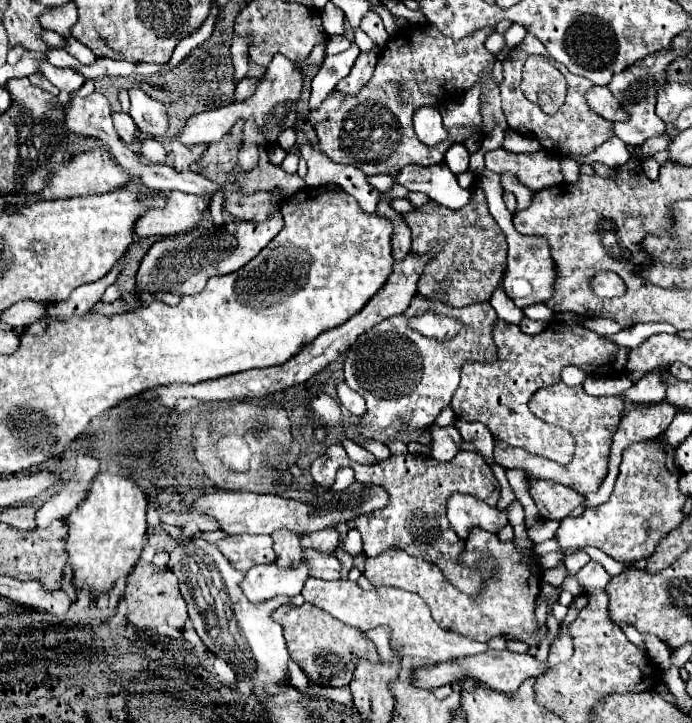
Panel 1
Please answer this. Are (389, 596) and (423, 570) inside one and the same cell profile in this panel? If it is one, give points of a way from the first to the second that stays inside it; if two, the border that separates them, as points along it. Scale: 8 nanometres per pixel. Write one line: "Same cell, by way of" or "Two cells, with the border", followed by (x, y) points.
Two cells, with the border (376, 588), (396, 587), (420, 595), (429, 606), (431, 615), (439, 627), (467, 637)

